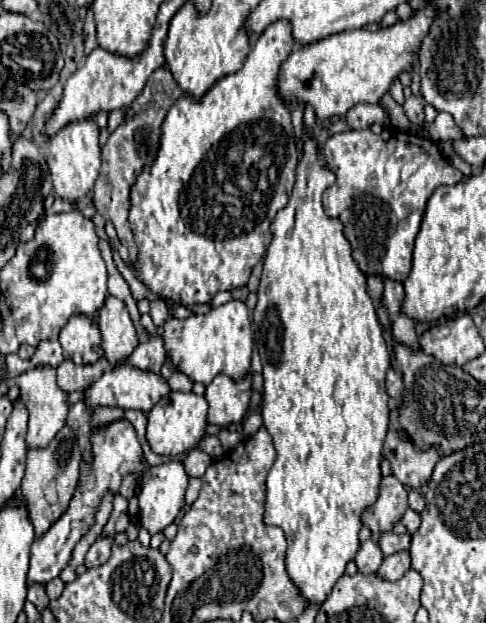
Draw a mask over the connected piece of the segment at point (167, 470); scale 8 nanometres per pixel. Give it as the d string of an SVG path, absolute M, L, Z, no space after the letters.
M168 460L158 466L148 468L140 476L140 490L138 490L138 502L140 502L140 524L150 530L150 534L156 534L164 530L168 524L174 522L178 512L184 508L184 492L188 486L188 474L184 470L184 464L178 460Z

